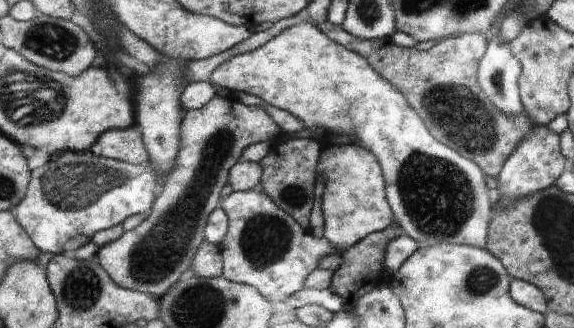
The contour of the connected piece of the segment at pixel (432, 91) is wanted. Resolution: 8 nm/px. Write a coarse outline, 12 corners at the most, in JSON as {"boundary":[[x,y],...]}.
{"boundary":[[316,27],[364,56],[490,177],[533,130],[477,75],[482,34],[424,51]]}

